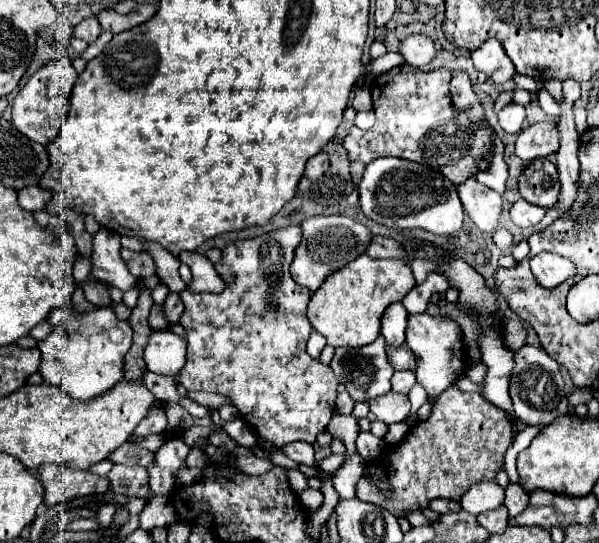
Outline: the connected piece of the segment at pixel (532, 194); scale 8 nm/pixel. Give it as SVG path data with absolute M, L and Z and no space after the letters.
M547 158L533 160L519 176L519 192L527 202L551 208L557 202L559 194L559 178L555 164L551 164Z

